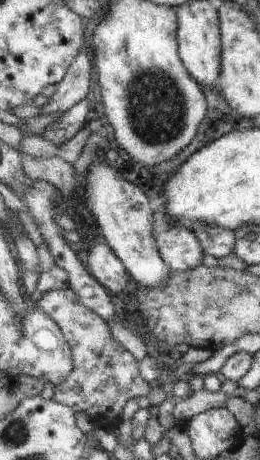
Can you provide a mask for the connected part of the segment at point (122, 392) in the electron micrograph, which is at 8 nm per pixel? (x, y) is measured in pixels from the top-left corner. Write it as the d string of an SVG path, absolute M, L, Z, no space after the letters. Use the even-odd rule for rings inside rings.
M70 287L66 289L53 289L42 293L33 299L33 304L43 312L46 312L47 316L50 316L59 325L59 328L62 328L63 334L66 336L67 342L71 345L71 350L73 351L75 370L71 372L67 382L55 386L53 398L61 404L74 409L76 413L85 412L87 416L91 416L91 420L93 420L96 426L108 427L110 429L113 427L117 428L125 421L123 410L125 410L127 402L139 396L149 396L153 392L148 382L141 378L139 364L137 364L137 352L125 348L120 342L117 342L107 321L83 306L79 302L75 291Z

